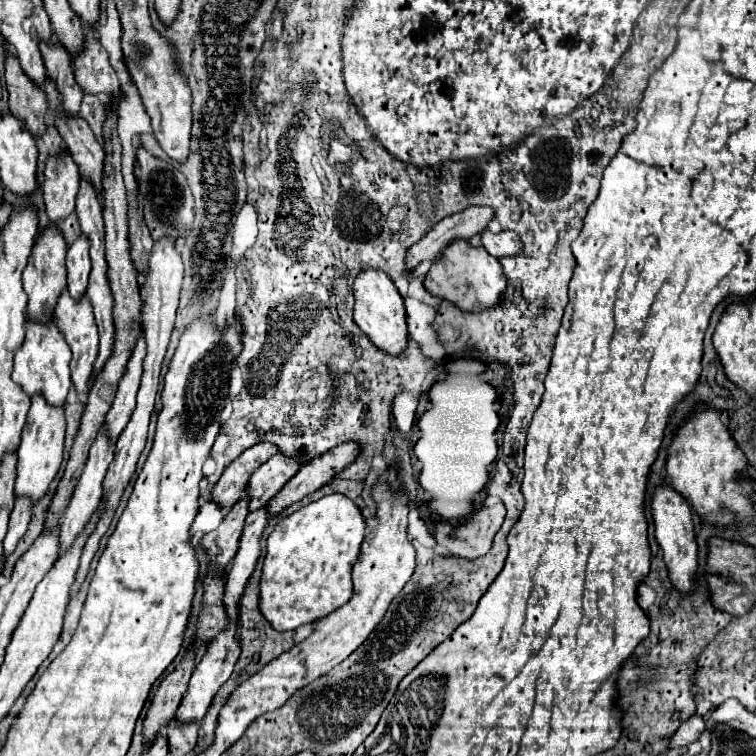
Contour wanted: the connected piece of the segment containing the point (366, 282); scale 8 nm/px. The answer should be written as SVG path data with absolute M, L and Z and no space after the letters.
M365 270L355 280L355 312L353 312L355 324L367 334L367 338L387 354L399 356L407 350L409 342L409 328L407 328L407 314L405 314L405 302L395 288L393 280L381 272L381 270Z

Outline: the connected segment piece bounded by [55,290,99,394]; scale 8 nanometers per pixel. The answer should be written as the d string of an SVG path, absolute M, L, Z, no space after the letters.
M63 290L63 294L59 296L59 302L55 306L55 326L61 330L61 334L65 336L65 342L69 344L69 348L73 352L73 360L71 360L73 386L75 386L77 394L87 394L89 386L91 386L91 378L93 378L93 364L95 364L97 352L99 352L97 326L91 316L91 306L87 306L87 298L83 296L83 302L79 302L79 306L75 306L75 302L71 302L67 290Z

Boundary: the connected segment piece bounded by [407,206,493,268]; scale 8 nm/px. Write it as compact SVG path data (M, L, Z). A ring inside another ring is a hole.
M473 206L443 218L409 250L407 266L415 268L423 260L435 260L449 242L459 238L467 240L473 234L483 232L491 218L493 218L493 210L481 206Z

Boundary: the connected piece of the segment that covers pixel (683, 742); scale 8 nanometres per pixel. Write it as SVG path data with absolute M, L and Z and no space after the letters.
M693 714L693 716L687 718L687 720L679 726L679 730L671 736L671 744L669 744L669 750L665 750L665 754L671 752L673 748L681 748L681 746L687 746L687 744L695 742L703 730L705 730L703 718L701 718L699 714Z

